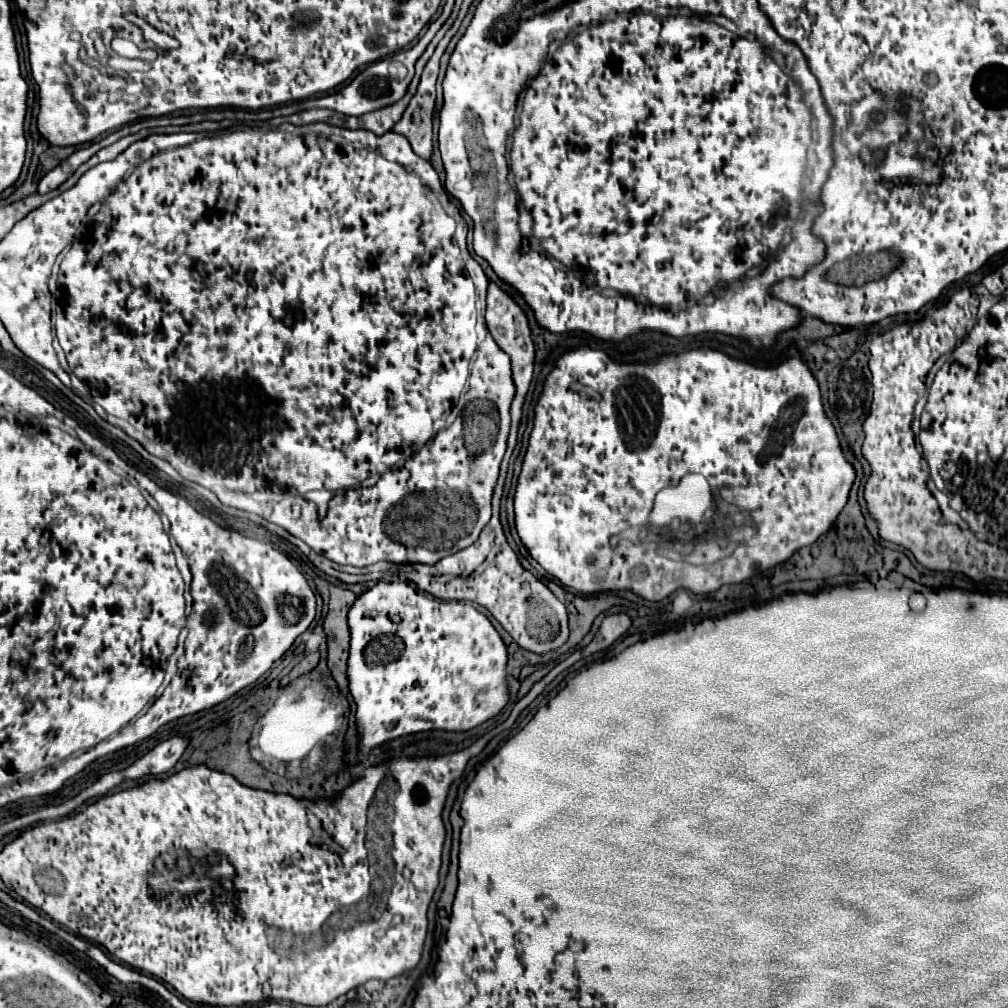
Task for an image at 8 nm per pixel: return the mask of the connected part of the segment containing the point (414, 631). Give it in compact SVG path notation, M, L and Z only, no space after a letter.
M381 580L350 606L348 628L350 652L346 676L348 690L356 702L356 728L360 736L358 752L372 750L388 740L416 732L472 730L498 716L510 700L506 684L506 646L492 622L470 601L440 600L416 590L407 581Z

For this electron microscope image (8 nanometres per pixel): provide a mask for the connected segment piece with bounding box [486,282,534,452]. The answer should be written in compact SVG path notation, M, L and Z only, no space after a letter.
M490 282L488 284L488 296L486 296L486 324L488 330L492 334L492 338L498 342L498 346L512 358L512 372L514 372L514 384L516 384L516 396L512 400L510 406L510 434L508 434L508 450L514 450L516 444L516 430L520 424L520 416L522 416L522 404L524 404L524 396L530 388L532 382L532 374L534 374L534 344L530 338L530 326L528 326L528 318L524 314L524 310L518 306L518 302L506 292L502 290L498 284Z

